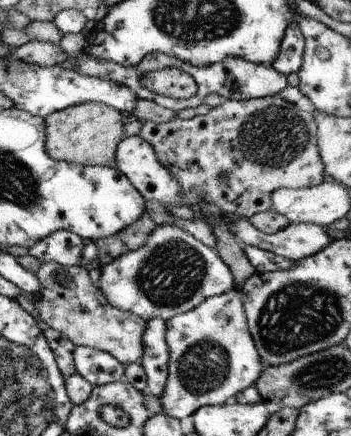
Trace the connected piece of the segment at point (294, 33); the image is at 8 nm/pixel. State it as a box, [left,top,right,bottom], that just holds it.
[271,21,305,76]

